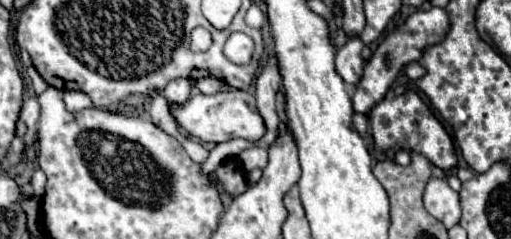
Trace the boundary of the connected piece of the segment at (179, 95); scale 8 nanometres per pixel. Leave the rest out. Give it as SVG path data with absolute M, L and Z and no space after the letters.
M174 79L172 83L166 85L164 97L168 99L170 105L182 105L190 97L190 83L188 79Z

